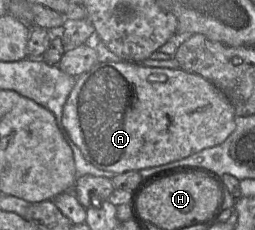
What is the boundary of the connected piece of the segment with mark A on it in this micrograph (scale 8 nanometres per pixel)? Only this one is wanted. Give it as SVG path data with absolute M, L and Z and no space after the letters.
M97 62L88 71L77 76L75 86L71 90L63 107L62 123L69 133L72 141L79 147L87 161L97 168L120 174L126 171L151 168L181 160L203 149L210 148L223 143L235 130L235 109L228 97L210 81L204 77L189 73L181 68L167 69L146 67L141 63L120 62Z

